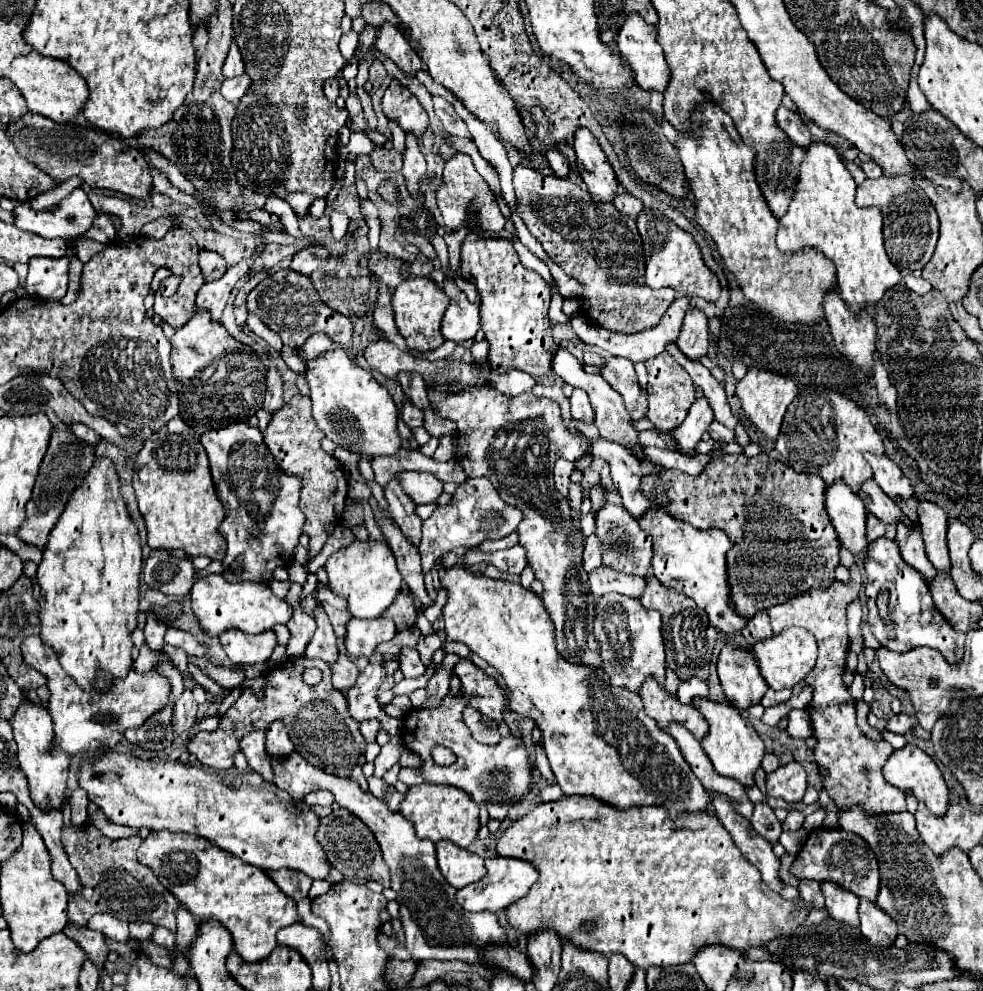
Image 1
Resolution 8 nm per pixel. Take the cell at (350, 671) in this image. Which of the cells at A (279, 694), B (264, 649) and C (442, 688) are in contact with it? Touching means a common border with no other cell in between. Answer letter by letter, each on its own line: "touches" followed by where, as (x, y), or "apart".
A: touches (332, 682)
B: apart
C: apart

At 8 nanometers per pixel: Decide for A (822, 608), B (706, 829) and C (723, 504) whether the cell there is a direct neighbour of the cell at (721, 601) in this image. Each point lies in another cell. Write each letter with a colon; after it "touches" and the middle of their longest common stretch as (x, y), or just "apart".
A: apart
B: apart
C: touches (725, 555)

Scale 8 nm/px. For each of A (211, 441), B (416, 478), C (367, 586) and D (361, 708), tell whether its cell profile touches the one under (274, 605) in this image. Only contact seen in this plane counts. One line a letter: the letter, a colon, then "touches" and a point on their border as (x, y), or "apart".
A: touches (243, 581)
B: apart
C: apart
D: apart

